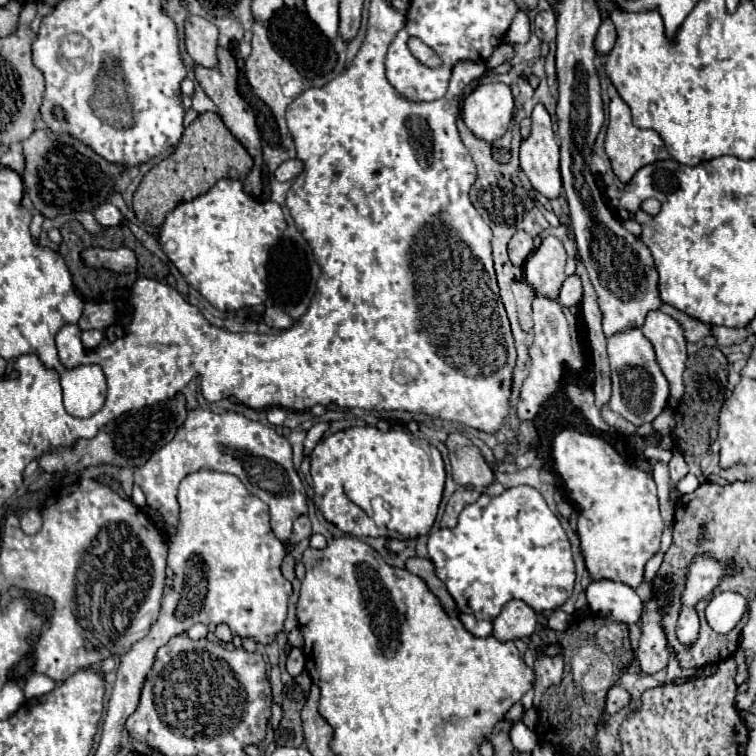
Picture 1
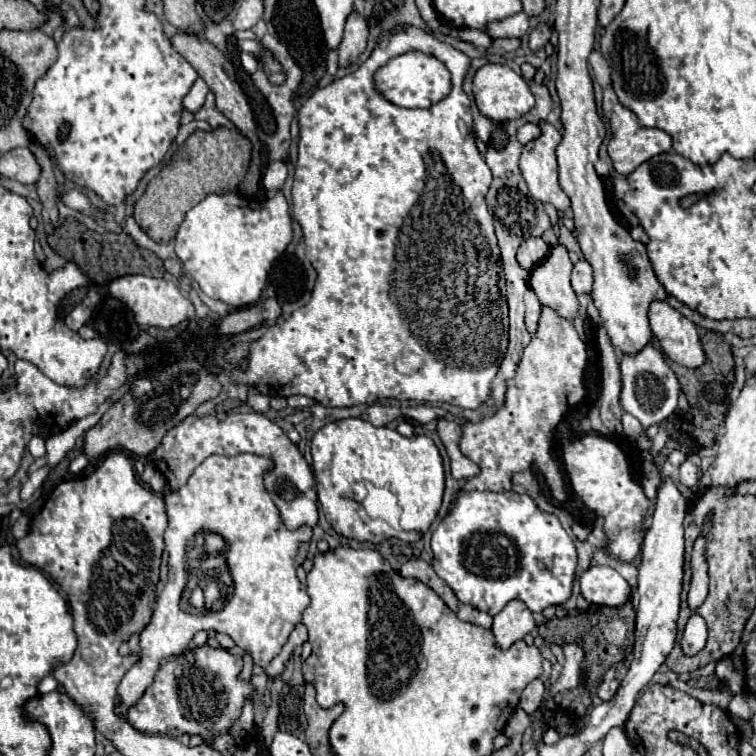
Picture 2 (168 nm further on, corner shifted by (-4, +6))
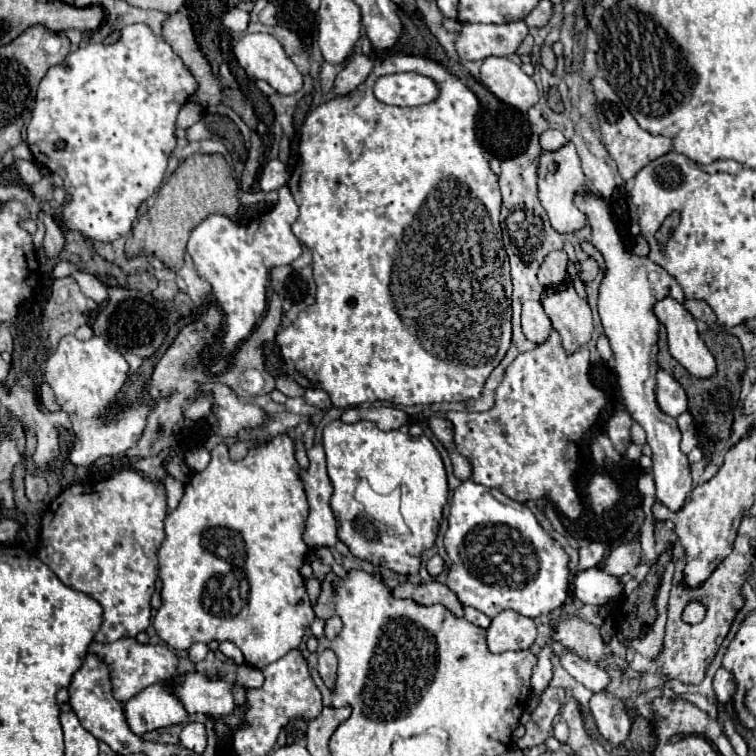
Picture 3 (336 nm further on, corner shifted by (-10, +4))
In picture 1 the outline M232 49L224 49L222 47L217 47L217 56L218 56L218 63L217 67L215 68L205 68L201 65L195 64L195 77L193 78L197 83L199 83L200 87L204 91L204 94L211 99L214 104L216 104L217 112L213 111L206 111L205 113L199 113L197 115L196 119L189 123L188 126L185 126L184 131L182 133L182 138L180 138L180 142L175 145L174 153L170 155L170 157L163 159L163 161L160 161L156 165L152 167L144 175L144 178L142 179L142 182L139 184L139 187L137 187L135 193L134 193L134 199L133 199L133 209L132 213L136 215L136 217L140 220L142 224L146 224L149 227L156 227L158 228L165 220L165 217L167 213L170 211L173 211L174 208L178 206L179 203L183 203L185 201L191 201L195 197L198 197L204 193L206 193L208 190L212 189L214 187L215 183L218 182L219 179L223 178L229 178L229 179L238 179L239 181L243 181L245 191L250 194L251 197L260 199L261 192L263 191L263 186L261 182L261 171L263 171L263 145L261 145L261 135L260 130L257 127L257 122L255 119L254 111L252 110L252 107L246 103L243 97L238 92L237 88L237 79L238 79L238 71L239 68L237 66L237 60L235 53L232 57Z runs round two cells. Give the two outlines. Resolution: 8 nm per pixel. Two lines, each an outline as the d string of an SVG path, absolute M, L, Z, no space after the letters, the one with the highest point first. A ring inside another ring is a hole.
M217 47L218 63L215 68L205 68L201 65L195 64L195 77L193 78L204 91L204 94L211 99L217 107L217 113L222 118L222 122L232 135L240 141L240 143L246 148L246 151L250 153L254 166L251 171L248 172L246 178L243 179L245 191L250 194L251 197L260 199L263 186L261 182L261 171L263 171L263 145L261 145L260 130L257 127L254 111L252 107L246 103L243 97L238 92L237 79L239 68L237 66L237 60L235 53L232 57L232 49L224 49Z
M217 112L199 113L196 119L185 126L174 153L152 167L144 175L134 193L132 213L142 224L158 228L167 213L179 203L191 201L214 187L219 179L229 178L243 181L254 166L246 148L232 135Z

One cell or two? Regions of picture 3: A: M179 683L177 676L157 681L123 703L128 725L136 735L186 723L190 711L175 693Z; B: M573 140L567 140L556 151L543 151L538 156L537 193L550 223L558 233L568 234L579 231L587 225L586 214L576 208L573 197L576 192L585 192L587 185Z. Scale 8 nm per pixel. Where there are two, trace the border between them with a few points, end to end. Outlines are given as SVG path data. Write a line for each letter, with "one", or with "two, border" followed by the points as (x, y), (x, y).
A: one
B: one

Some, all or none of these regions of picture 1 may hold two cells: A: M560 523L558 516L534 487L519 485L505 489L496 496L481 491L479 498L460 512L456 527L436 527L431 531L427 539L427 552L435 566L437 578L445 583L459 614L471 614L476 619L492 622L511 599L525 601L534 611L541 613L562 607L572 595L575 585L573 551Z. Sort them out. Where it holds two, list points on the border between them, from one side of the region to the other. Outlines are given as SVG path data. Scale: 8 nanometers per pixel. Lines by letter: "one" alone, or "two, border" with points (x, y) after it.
A: one

